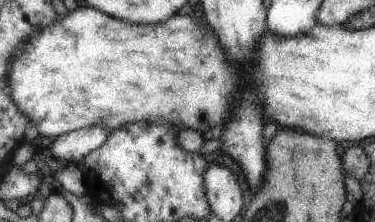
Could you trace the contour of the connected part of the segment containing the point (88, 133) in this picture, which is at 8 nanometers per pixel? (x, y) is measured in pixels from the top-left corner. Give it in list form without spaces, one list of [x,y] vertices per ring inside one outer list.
[[[101,126],[84,127],[54,138],[50,151],[56,160],[80,162],[93,150],[100,148],[112,131]]]

